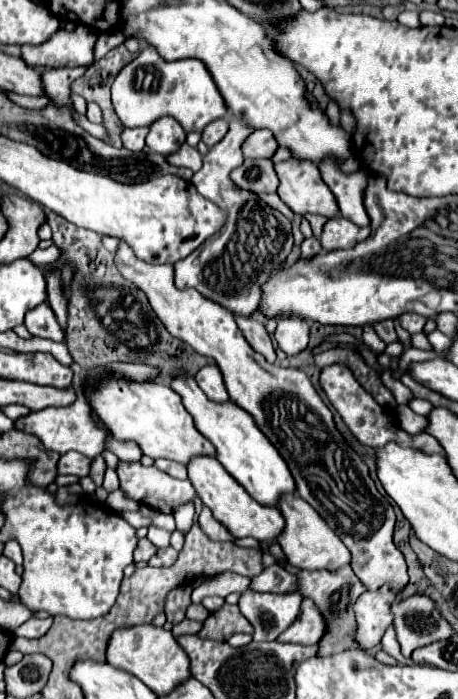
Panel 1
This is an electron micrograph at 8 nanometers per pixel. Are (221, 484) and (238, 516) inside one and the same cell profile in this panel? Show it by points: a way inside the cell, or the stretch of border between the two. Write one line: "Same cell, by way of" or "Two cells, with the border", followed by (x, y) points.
Same cell, by way of (227, 501)

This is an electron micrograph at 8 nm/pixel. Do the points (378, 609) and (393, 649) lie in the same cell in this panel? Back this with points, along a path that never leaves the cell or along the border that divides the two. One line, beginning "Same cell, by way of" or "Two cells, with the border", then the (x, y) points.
Two cells, with the border (380, 643), (383, 635), (385, 634), (387, 629), (392, 625)

